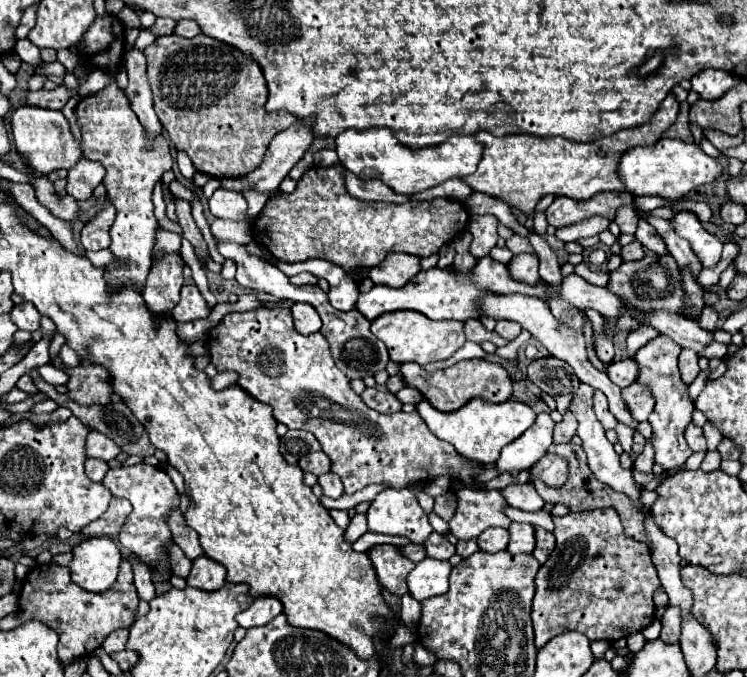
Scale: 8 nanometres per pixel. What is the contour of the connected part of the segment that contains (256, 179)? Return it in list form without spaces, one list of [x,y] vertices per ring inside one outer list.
[[[293,123],[289,129],[277,133],[277,137],[271,141],[261,165],[247,173],[245,177],[231,177],[231,179],[221,179],[221,189],[237,191],[237,193],[247,193],[247,191],[257,191],[257,193],[275,193],[279,189],[279,183],[287,177],[291,167],[303,157],[303,153],[309,149],[313,143],[313,135],[309,131],[309,123]]]

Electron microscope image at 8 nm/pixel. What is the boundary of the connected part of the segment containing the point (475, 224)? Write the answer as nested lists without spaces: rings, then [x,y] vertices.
[[[471,215],[469,231],[473,235],[473,243],[469,251],[475,257],[485,257],[491,247],[495,247],[499,235],[497,235],[499,221],[495,215]]]

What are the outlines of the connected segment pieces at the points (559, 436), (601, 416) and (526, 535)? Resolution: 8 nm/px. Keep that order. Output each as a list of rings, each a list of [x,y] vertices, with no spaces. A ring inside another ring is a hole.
[[[567,411],[567,413],[563,415],[563,421],[559,421],[559,423],[555,425],[553,441],[555,441],[555,443],[569,443],[571,437],[575,435],[575,429],[577,429],[577,421],[575,421],[573,413]]]
[[[595,391],[595,395],[593,395],[593,403],[595,403],[595,415],[597,415],[597,419],[601,421],[601,425],[603,425],[605,429],[613,429],[615,423],[617,423],[617,419],[613,419],[613,415],[611,415],[609,409],[607,409],[605,393]]]
[[[511,523],[509,527],[509,545],[507,551],[517,553],[531,553],[535,549],[535,531],[527,523]]]

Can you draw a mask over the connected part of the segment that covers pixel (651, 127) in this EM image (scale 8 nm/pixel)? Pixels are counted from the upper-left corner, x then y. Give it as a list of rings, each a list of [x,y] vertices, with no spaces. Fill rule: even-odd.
[[[669,93],[653,113],[649,123],[619,130],[609,137],[597,137],[589,143],[559,143],[559,137],[535,137],[525,133],[495,137],[489,131],[479,131],[475,133],[475,139],[485,145],[483,159],[477,165],[477,171],[473,175],[467,175],[463,181],[475,191],[501,197],[511,207],[517,207],[523,213],[531,213],[537,201],[547,193],[587,201],[601,191],[625,191],[623,183],[617,179],[617,163],[621,153],[637,145],[653,145],[655,141],[659,141],[661,133],[675,123],[677,113],[679,101],[673,93]],[[629,133],[637,133],[639,139],[625,141],[623,137],[629,137]]]

